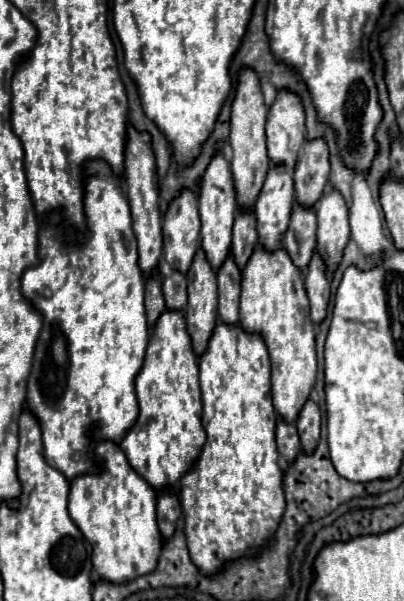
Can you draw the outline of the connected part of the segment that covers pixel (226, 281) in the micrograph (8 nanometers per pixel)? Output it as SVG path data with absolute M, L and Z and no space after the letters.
M234 254L226 256L222 268L218 268L218 316L222 322L234 324L238 320L240 302L240 270L234 262Z

